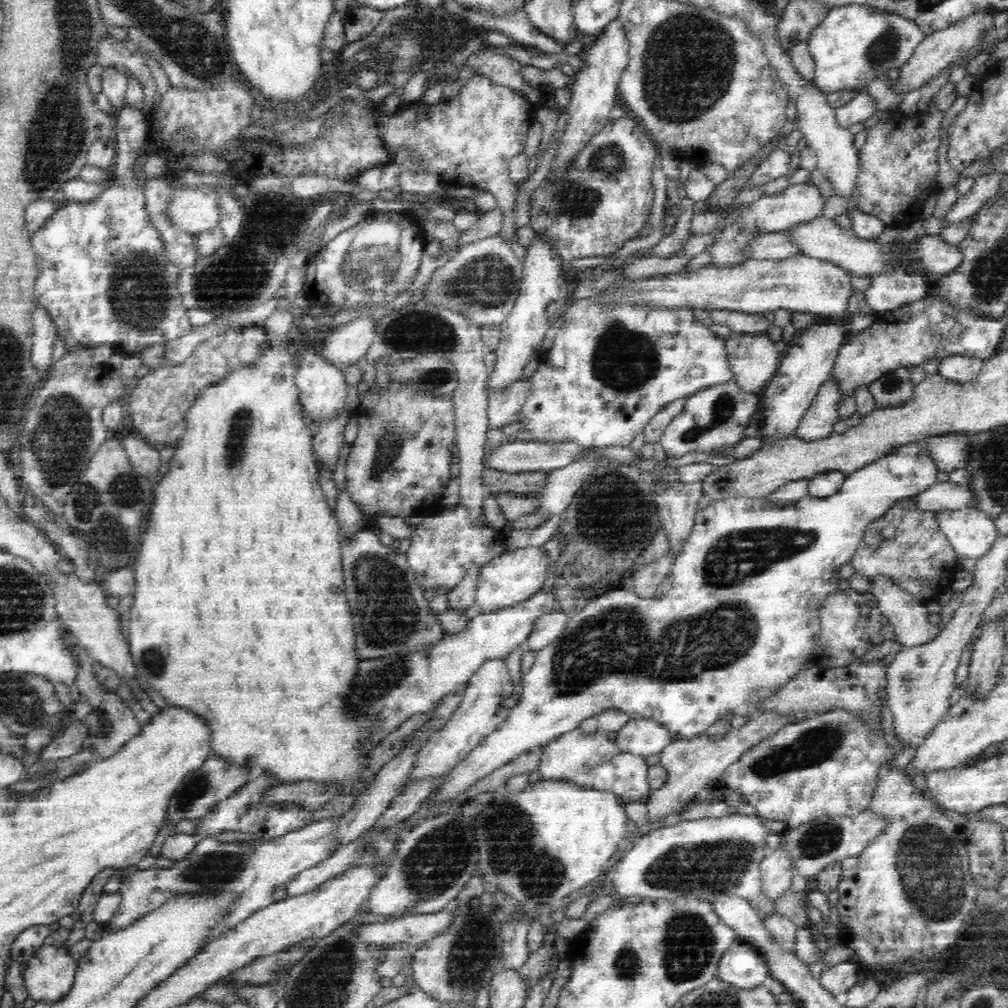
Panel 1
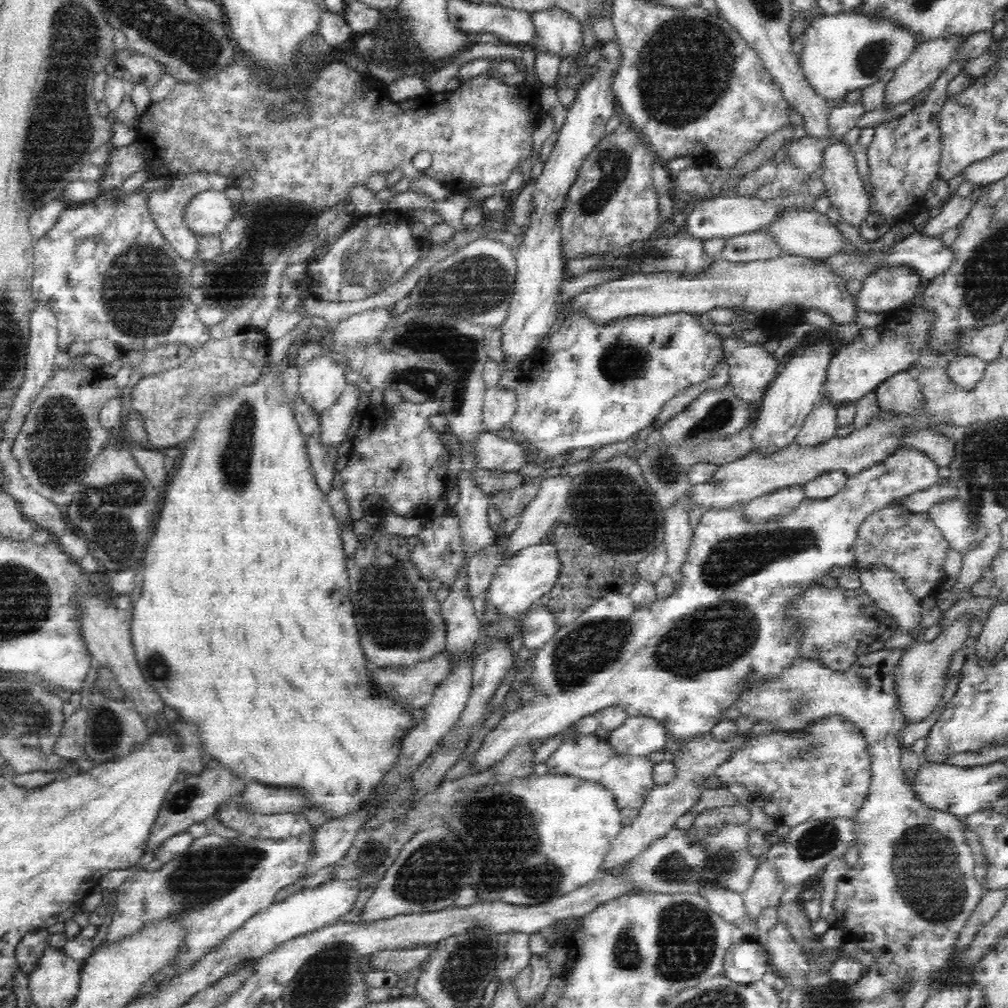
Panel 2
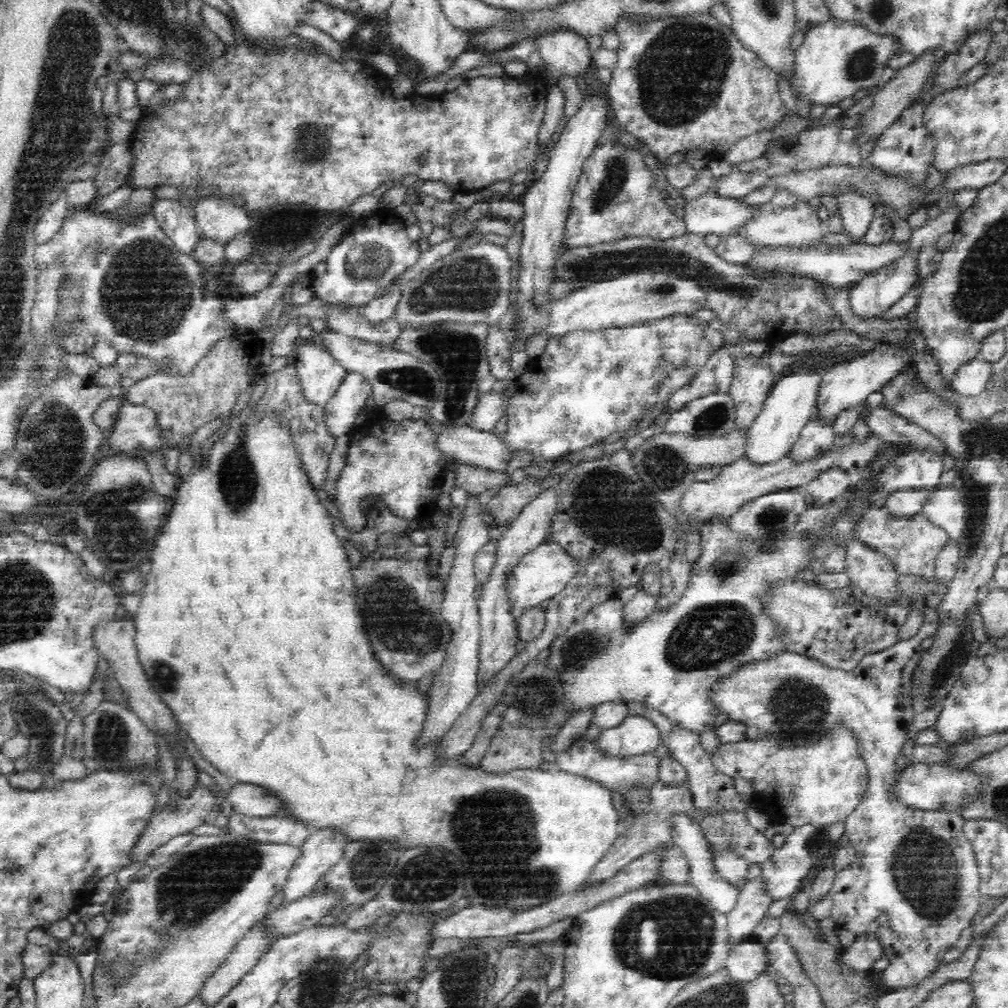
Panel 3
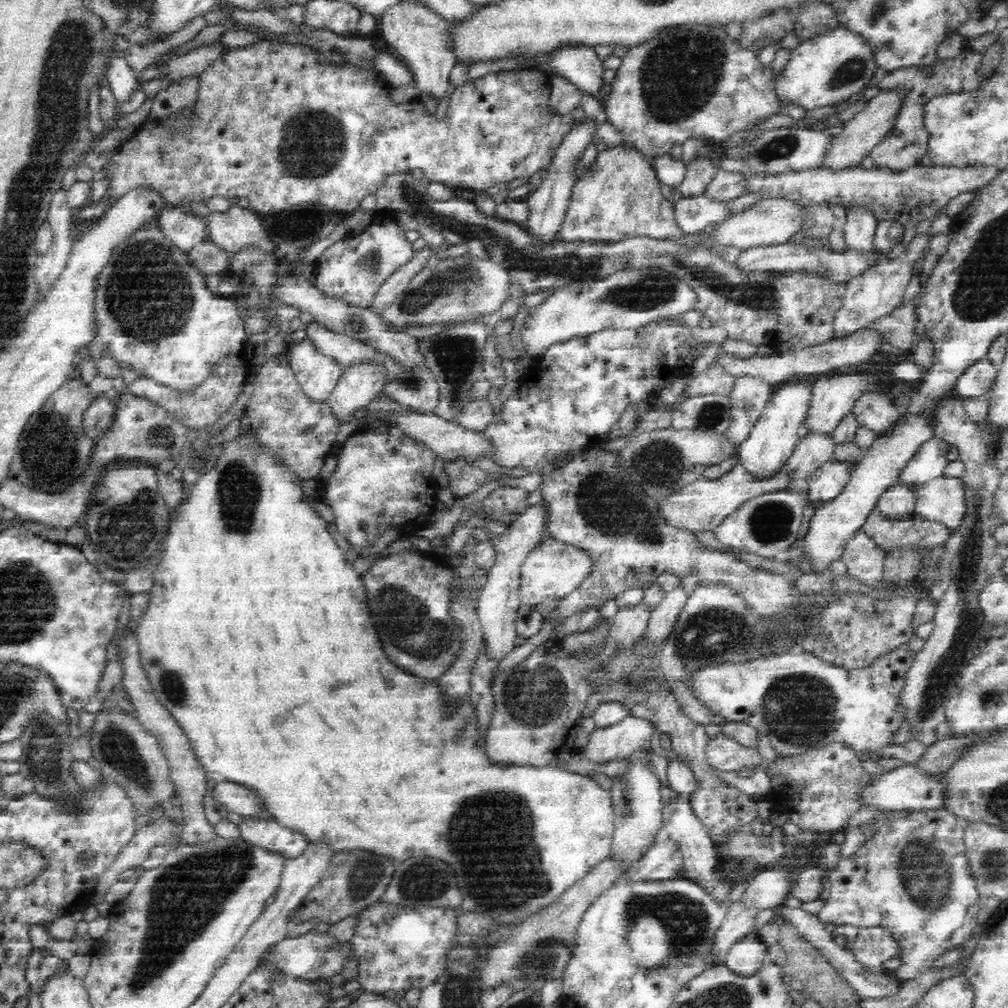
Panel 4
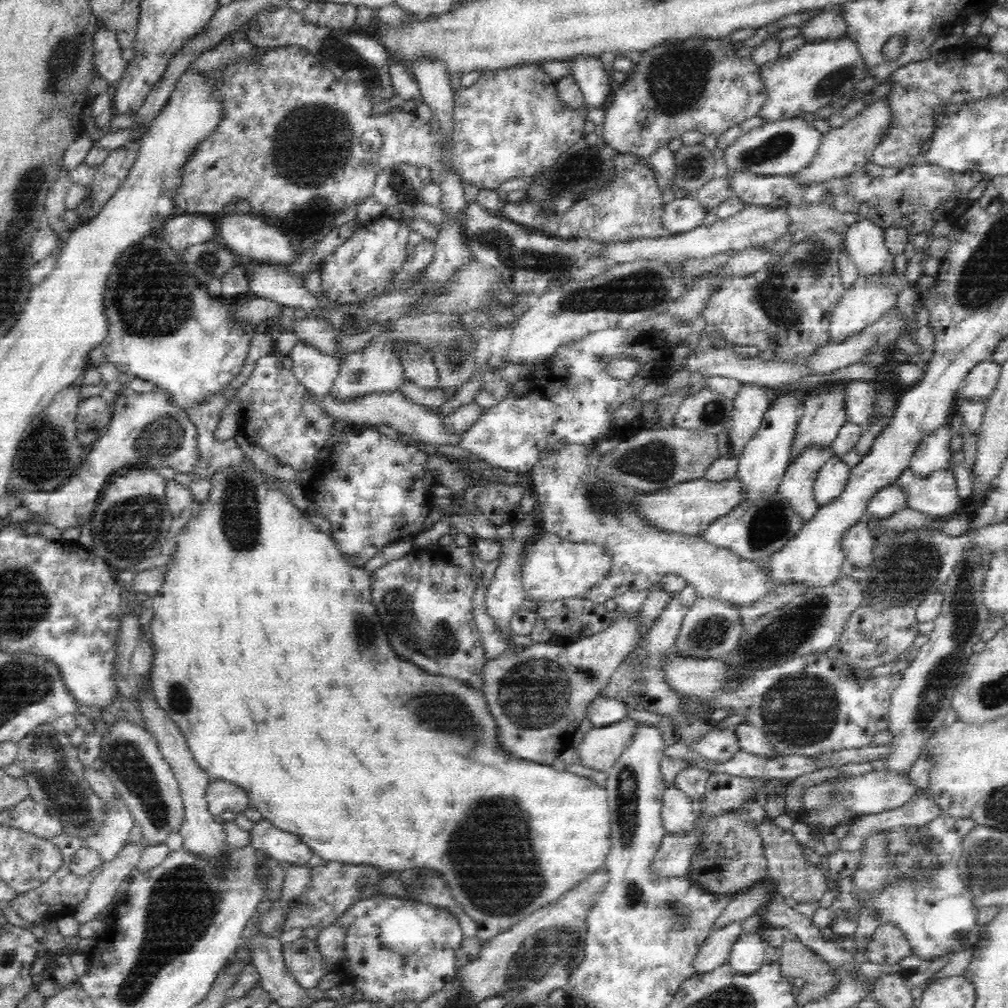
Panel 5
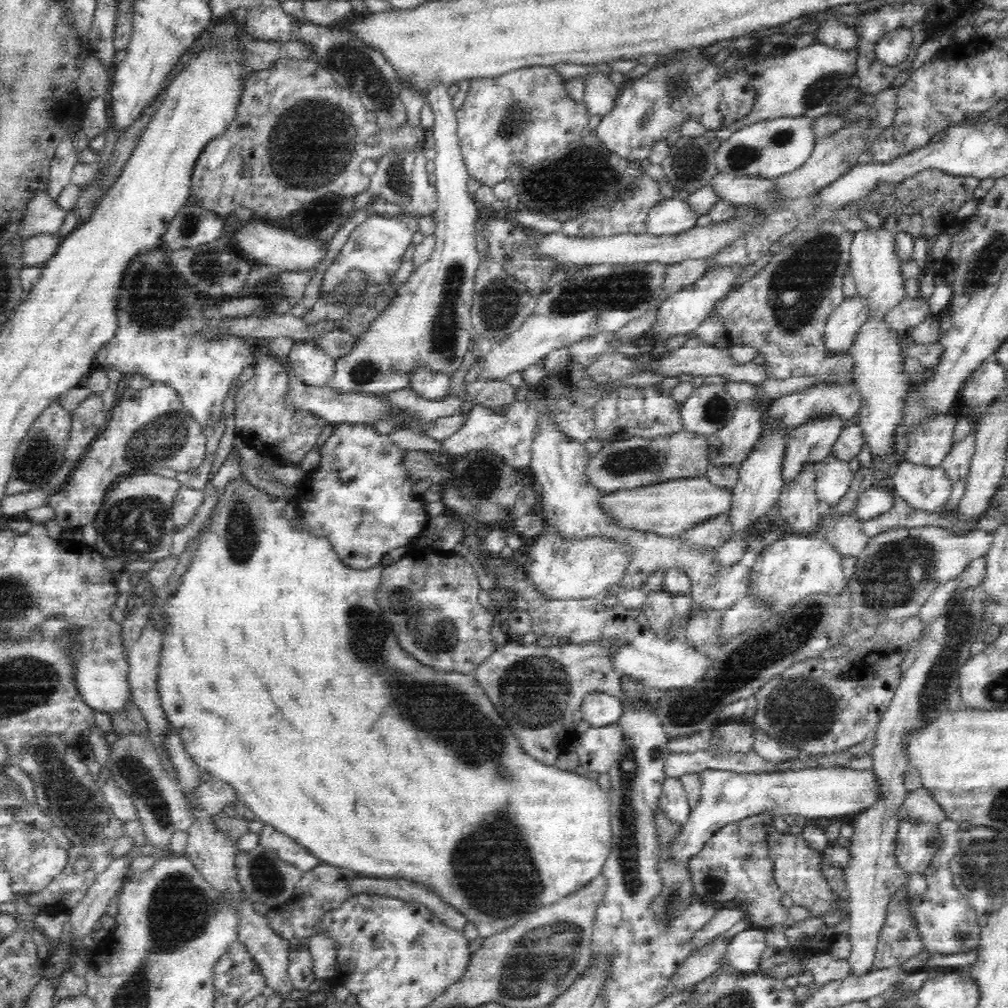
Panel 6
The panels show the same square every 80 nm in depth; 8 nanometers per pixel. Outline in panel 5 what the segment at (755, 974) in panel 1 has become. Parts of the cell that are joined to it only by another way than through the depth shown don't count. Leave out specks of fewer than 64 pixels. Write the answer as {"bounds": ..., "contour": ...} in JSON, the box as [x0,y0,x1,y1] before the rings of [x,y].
{"bounds":[726,932,767,975],"contour":[[[758,932],[741,934],[732,945],[726,964],[735,973],[748,975],[757,972],[765,962],[767,947]]]}

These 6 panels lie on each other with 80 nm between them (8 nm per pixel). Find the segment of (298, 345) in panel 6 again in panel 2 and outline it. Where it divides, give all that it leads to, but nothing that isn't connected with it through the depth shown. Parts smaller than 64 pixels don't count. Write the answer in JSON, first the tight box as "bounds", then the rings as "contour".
{"bounds":[291,340,347,416],"contour":[[[313,340],[304,345],[297,353],[292,353],[291,365],[298,369],[296,386],[306,407],[320,416],[338,404],[347,387],[345,374],[338,363],[333,361],[328,354],[322,352],[320,344]]]}

